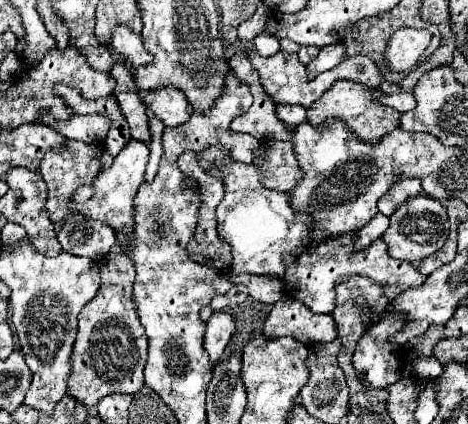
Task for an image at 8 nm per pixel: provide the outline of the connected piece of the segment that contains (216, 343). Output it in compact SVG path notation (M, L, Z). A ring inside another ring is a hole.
M214 312L210 316L210 322L206 324L206 336L204 336L204 348L210 354L212 364L220 360L226 344L236 332L236 320L228 312Z

